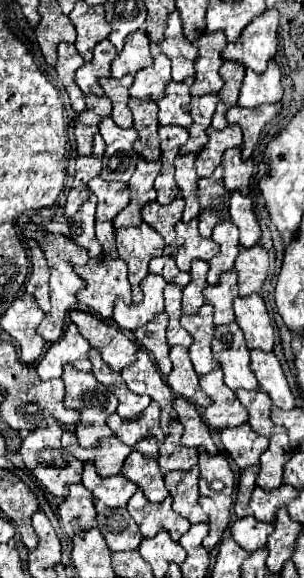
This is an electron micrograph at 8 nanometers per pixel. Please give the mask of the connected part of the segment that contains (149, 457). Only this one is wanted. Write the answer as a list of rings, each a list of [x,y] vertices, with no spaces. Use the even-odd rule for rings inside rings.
[[[155,437],[141,439],[133,447],[133,451],[127,457],[123,471],[121,471],[121,475],[127,477],[129,481],[133,481],[145,493],[145,497],[149,501],[163,501],[169,495],[163,475],[159,471],[159,465],[155,463],[157,447],[159,447],[159,443]]]

